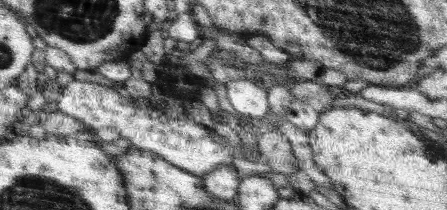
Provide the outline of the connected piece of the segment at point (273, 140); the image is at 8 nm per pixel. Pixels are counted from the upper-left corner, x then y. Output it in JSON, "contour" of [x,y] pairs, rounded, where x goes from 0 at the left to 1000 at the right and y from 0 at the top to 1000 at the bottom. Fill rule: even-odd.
{"contour":[[[624,624],[584,633],[575,648],[579,714],[593,767],[617,824],[649,833],[664,786],[662,748],[649,695],[649,671]]]}

